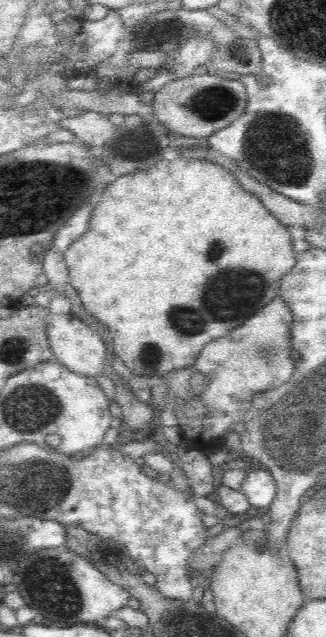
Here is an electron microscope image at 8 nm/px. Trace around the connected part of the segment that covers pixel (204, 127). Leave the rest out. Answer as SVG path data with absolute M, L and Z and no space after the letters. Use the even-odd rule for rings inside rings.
M207 71L203 75L173 79L165 83L155 93L152 102L154 117L161 122L171 136L205 137L205 140L218 129L231 125L246 110L248 103L245 87L240 81L223 79Z

